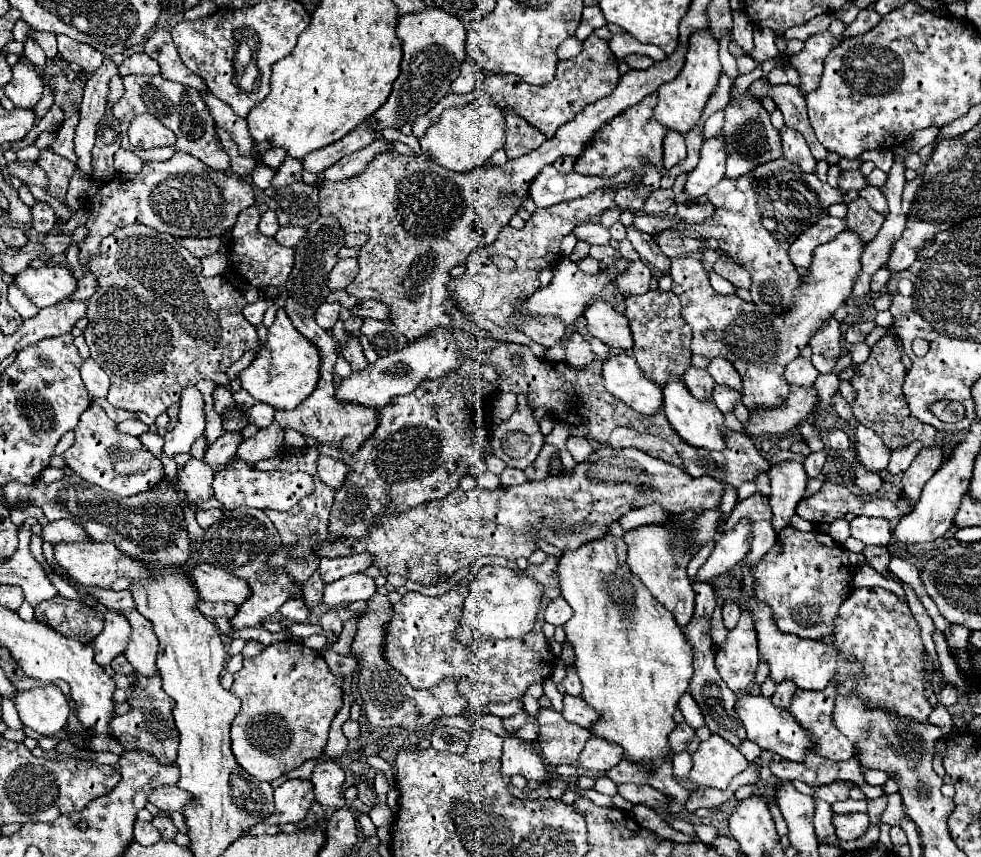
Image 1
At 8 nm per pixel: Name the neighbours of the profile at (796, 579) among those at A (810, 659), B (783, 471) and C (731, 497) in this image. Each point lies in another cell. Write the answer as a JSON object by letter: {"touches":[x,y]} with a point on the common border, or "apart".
{"A":{"touches":[784,631]},"B":{"touches":[783,529]},"C":"apart"}

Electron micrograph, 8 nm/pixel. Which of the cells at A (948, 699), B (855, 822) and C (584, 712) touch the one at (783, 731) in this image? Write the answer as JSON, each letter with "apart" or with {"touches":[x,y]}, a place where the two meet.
{"A":"apart","B":"apart","C":"apart"}

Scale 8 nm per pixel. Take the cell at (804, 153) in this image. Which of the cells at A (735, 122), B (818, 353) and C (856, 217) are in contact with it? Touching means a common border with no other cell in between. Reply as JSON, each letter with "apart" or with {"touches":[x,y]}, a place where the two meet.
{"A":{"touches":[781,144]},"B":"apart","C":"apart"}

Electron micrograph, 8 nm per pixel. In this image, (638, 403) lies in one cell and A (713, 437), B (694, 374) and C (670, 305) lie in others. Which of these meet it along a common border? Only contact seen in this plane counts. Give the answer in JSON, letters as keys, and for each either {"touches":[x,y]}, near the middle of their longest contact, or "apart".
{"A":{"touches":[662,399]},"B":"apart","C":{"touches":[642,373]}}

